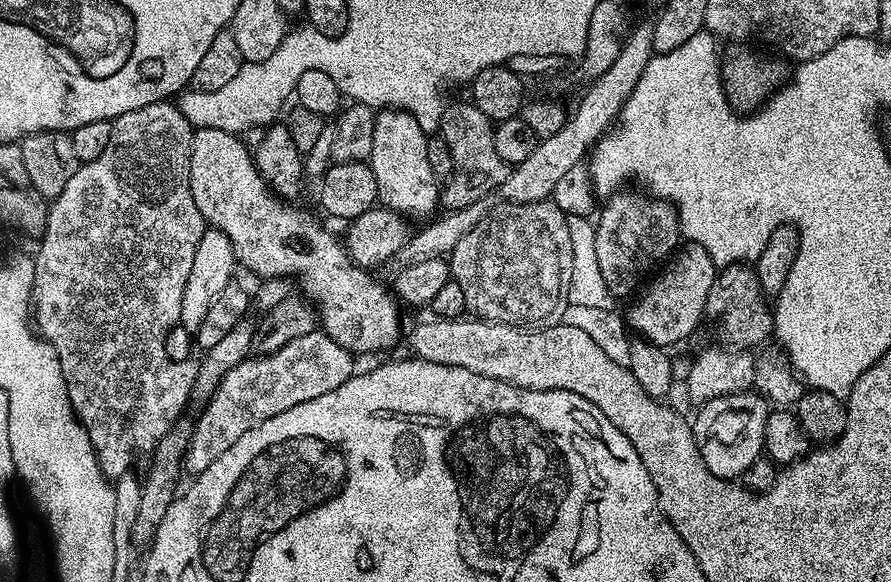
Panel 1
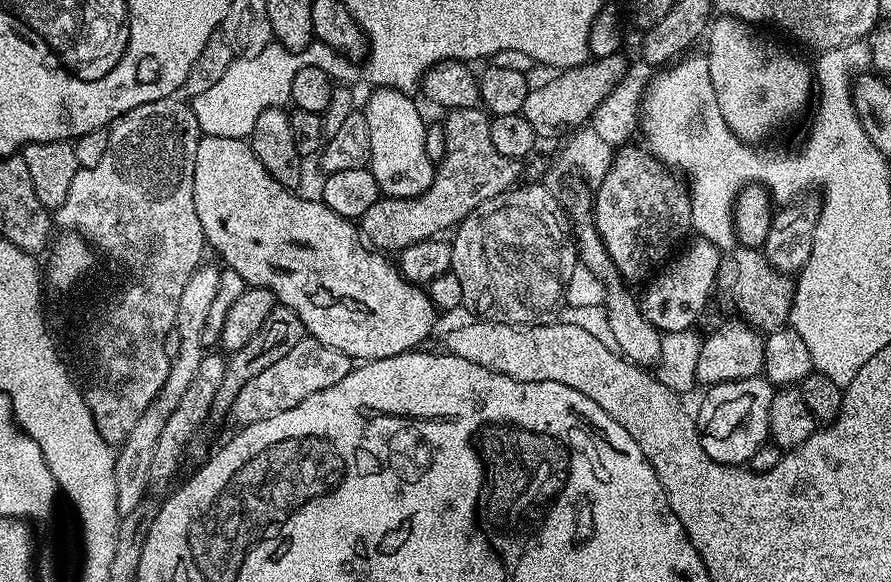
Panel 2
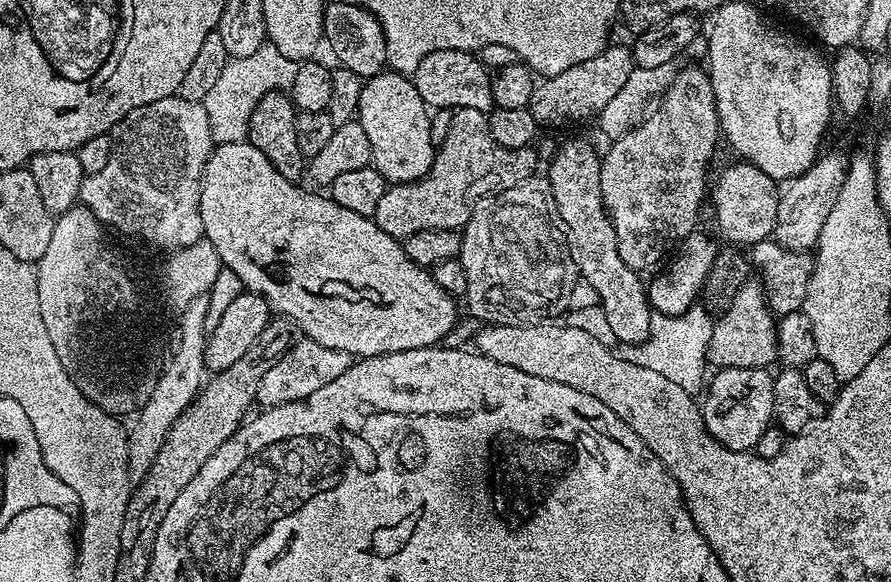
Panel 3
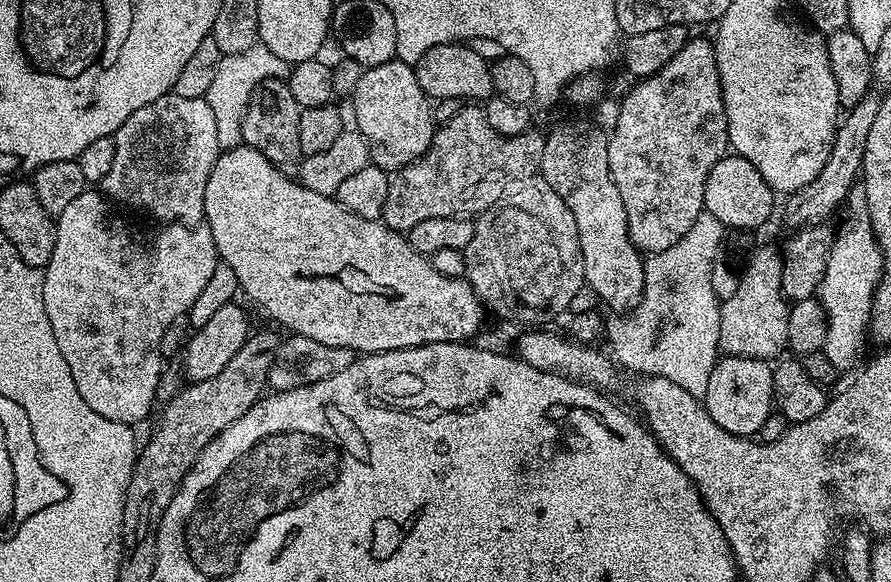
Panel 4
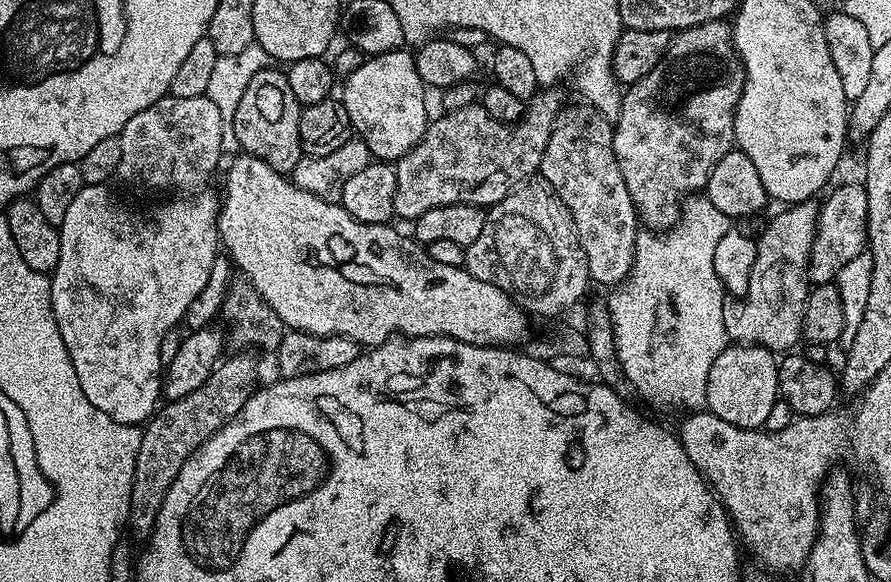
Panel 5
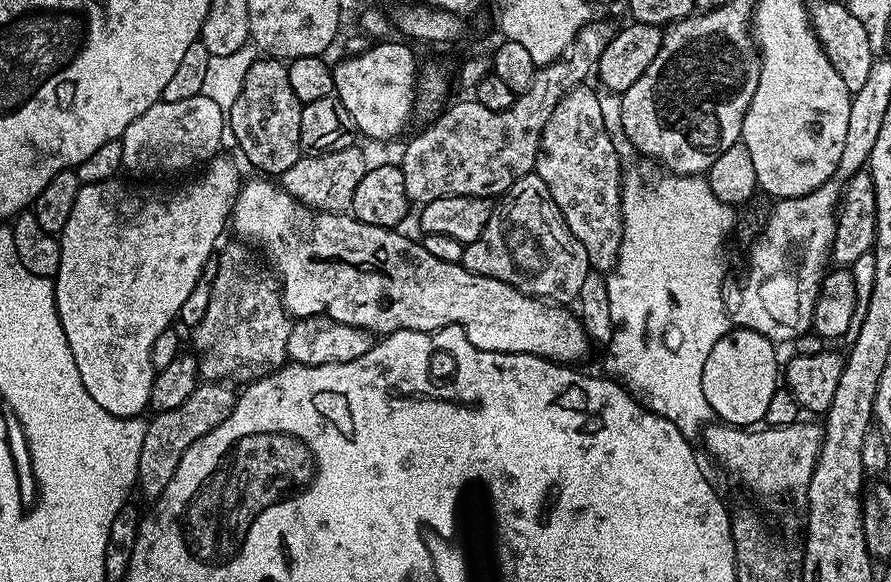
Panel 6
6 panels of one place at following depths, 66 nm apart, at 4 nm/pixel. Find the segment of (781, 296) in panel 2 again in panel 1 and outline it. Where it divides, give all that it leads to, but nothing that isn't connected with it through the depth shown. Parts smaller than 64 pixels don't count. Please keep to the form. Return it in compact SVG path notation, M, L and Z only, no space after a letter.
M732 264L717 271L710 286L710 294L706 294L704 314L707 323L716 327L716 336L720 339L717 341L724 346L752 350L755 349L755 344L763 345L763 340L767 336L771 337L774 332L773 309L760 290L755 271L748 266Z

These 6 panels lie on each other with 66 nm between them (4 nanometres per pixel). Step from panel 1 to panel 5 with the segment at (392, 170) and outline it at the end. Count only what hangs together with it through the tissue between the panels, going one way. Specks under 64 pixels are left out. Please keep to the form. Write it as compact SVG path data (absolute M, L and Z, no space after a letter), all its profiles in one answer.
M411 51L369 55L343 84L342 103L346 114L350 114L353 133L366 142L369 153L377 161L401 160L420 141L429 126L430 115L424 101L426 85L419 77Z

